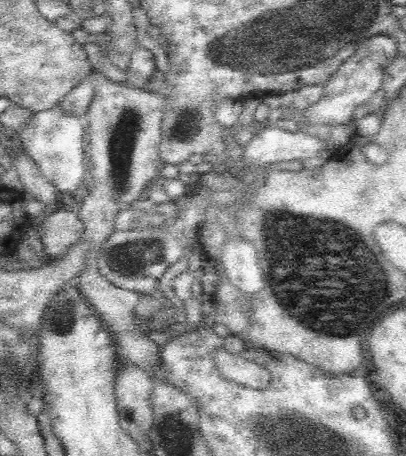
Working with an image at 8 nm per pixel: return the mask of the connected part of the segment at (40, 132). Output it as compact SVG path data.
M56 106L52 110L34 112L30 122L24 124L24 128L18 132L26 154L34 158L34 162L40 166L42 176L48 182L52 182L62 194L74 196L74 192L84 182L84 174L90 172L86 152L84 152L88 126L90 126L90 122L86 116L78 118Z

